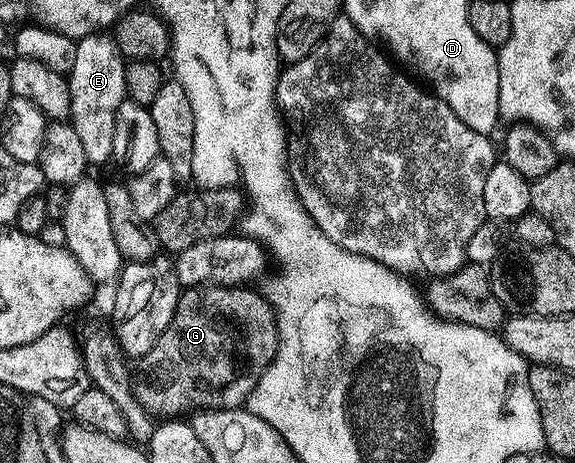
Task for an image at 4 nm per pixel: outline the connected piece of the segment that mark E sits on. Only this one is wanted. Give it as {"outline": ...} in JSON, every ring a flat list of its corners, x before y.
{"outline":[[98,32,88,34,86,38,76,39,77,51,73,66,69,69,69,91,71,92,71,108,69,109,69,118,71,125,83,143,83,152,85,153,86,163,106,162,112,159,111,144,115,140,115,112,119,104,126,101,125,97,125,63,121,53,117,51,117,43,113,41,108,33]]}

